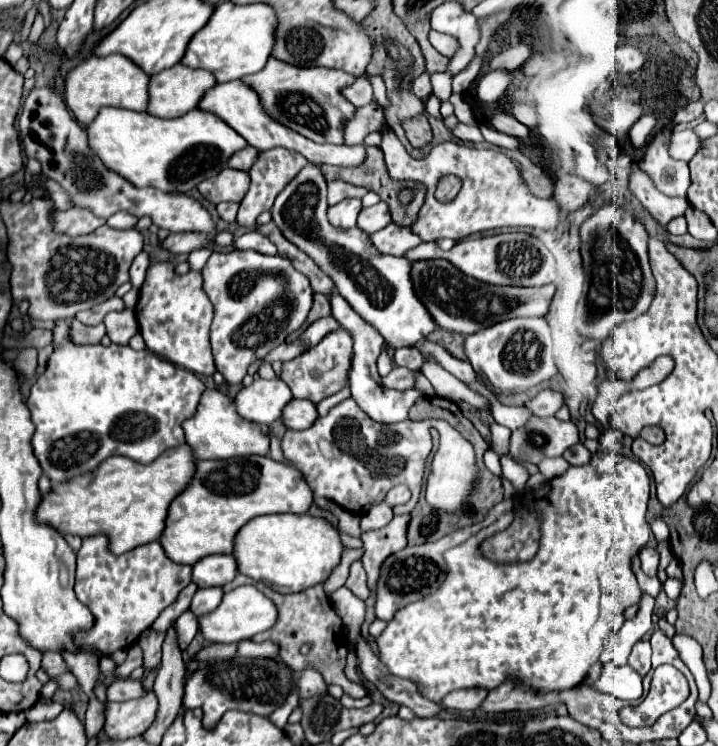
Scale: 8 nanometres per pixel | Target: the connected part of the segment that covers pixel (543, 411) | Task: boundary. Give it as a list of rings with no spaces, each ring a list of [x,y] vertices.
[[[544,389],[540,391],[536,397],[532,397],[530,401],[524,403],[524,407],[534,415],[534,417],[552,417],[560,407],[564,405],[564,397],[552,389]]]

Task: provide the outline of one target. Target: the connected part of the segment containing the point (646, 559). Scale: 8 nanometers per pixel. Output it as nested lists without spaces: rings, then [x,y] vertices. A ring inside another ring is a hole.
[[[644,547],[638,557],[642,561],[642,571],[650,577],[656,577],[656,573],[658,573],[658,551],[654,547]]]

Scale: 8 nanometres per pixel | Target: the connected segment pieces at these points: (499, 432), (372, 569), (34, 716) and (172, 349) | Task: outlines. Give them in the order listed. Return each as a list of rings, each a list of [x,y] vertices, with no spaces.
[[[494,423],[492,425],[492,441],[494,441],[494,449],[498,451],[498,455],[506,455],[510,459],[514,459],[510,453],[508,453],[508,445],[510,445],[510,429]]]
[[[398,515],[386,527],[362,533],[362,537],[360,537],[364,541],[362,565],[364,565],[364,571],[368,573],[370,591],[374,591],[374,583],[378,581],[378,573],[380,573],[382,561],[390,553],[406,547],[408,521],[410,521],[408,515]]]
[[[38,701],[38,703],[32,705],[30,709],[26,709],[24,715],[26,715],[28,721],[50,721],[50,719],[54,719],[62,709],[64,709],[64,707],[62,707],[60,703],[40,703],[40,701]]]
[[[152,263],[146,271],[144,285],[140,289],[138,303],[134,307],[140,335],[144,337],[146,349],[164,357],[166,361],[180,365],[198,375],[214,375],[214,357],[210,349],[210,323],[214,307],[202,289],[200,271],[178,275],[172,263]]]

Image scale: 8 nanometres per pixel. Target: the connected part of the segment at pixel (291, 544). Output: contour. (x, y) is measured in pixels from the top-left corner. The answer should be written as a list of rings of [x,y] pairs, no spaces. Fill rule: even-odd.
[[[260,515],[248,521],[234,539],[234,559],[238,563],[238,573],[252,577],[254,581],[266,583],[276,593],[298,593],[316,583],[322,583],[330,577],[332,569],[340,563],[344,545],[338,531],[320,517],[310,515]]]

